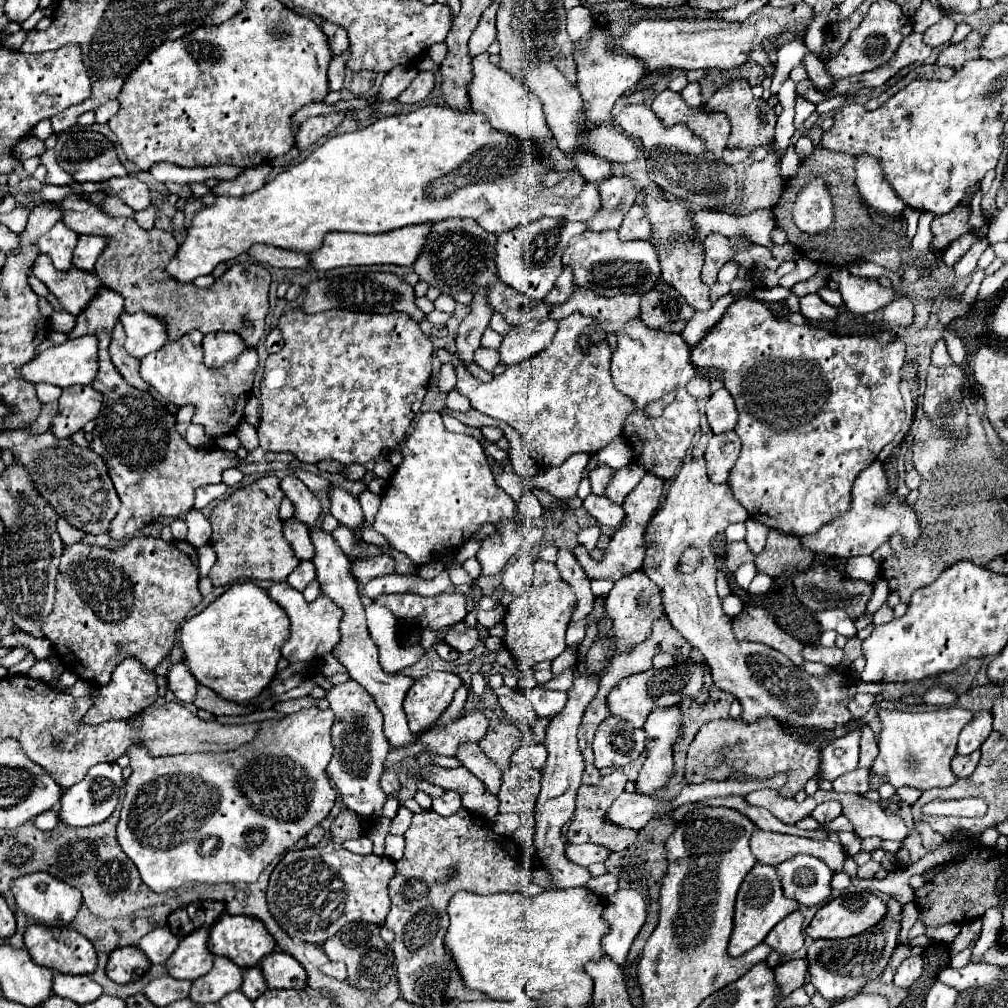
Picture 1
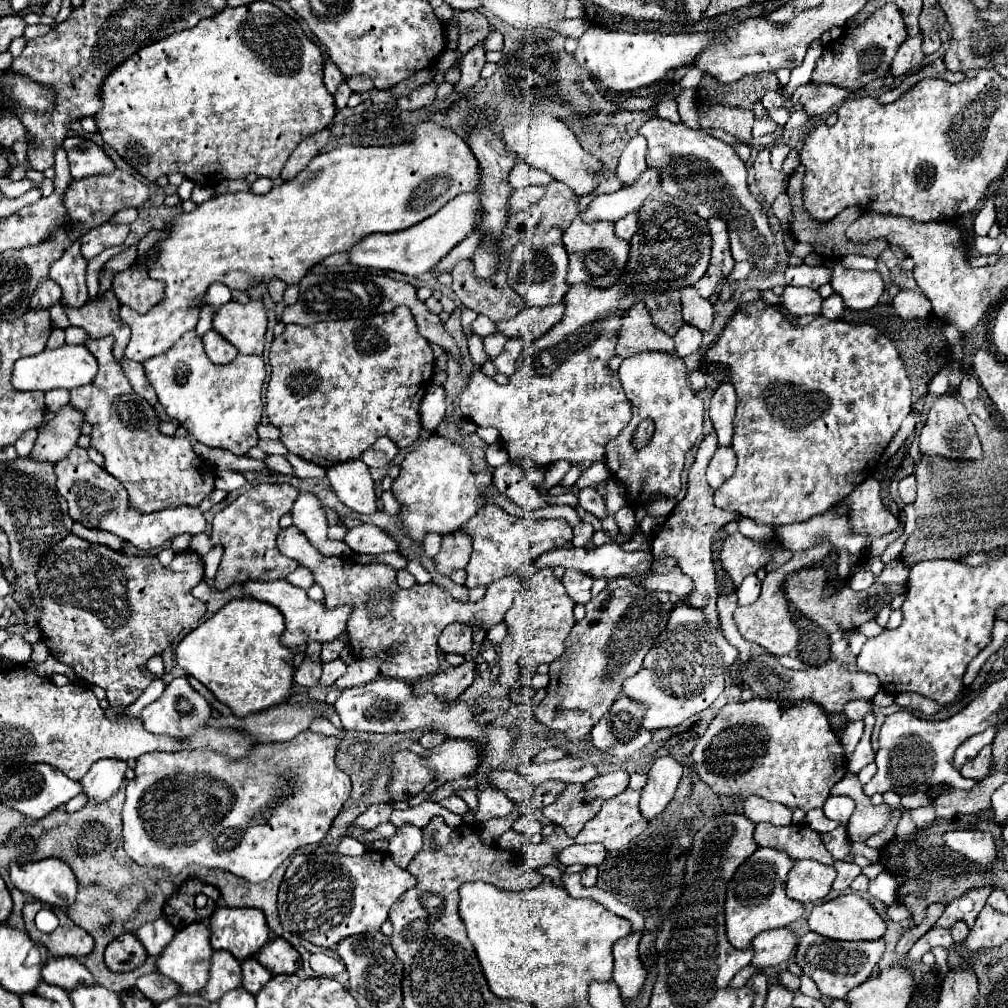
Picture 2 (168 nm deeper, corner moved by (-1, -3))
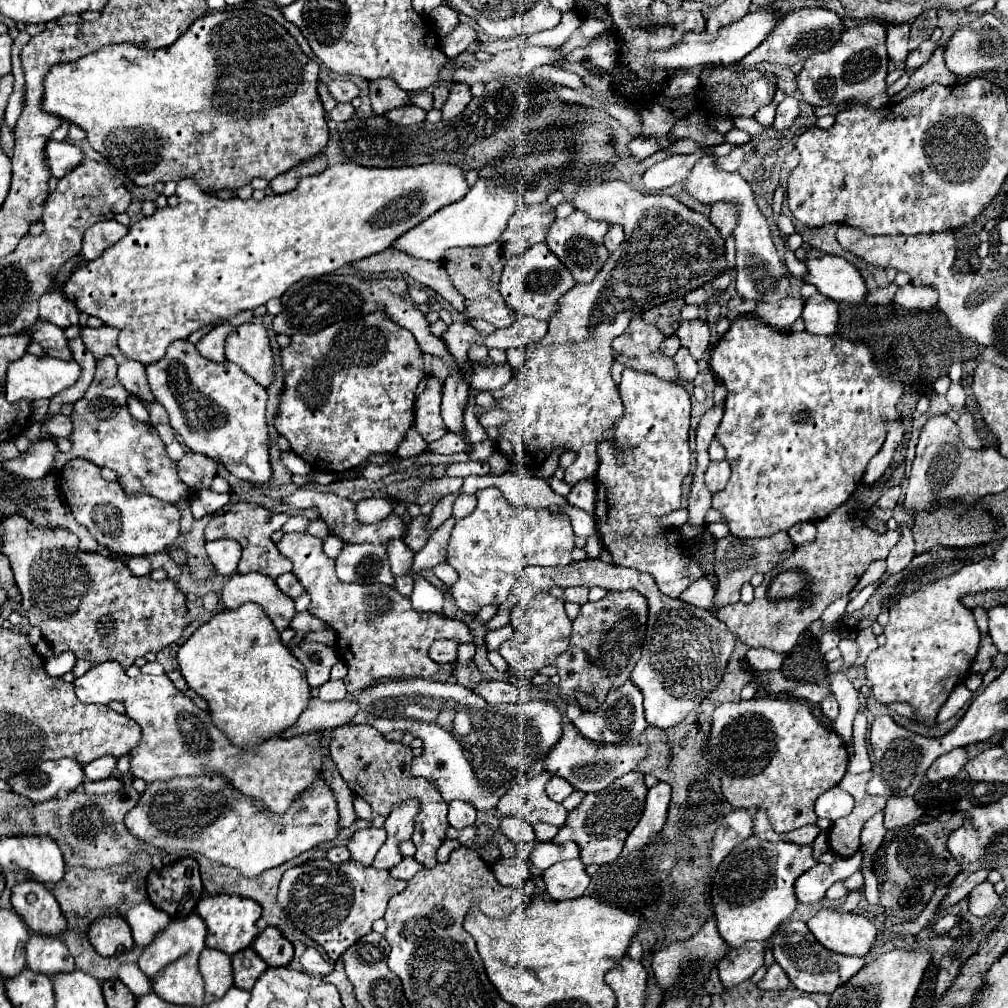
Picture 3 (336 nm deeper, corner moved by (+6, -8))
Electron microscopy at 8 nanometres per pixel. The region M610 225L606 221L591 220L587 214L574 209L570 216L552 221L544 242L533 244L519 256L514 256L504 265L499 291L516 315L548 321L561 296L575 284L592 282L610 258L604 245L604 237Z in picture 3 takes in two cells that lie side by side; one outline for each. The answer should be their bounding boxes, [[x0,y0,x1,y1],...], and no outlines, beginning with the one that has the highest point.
[[545,209,611,284],[499,242,575,321]]

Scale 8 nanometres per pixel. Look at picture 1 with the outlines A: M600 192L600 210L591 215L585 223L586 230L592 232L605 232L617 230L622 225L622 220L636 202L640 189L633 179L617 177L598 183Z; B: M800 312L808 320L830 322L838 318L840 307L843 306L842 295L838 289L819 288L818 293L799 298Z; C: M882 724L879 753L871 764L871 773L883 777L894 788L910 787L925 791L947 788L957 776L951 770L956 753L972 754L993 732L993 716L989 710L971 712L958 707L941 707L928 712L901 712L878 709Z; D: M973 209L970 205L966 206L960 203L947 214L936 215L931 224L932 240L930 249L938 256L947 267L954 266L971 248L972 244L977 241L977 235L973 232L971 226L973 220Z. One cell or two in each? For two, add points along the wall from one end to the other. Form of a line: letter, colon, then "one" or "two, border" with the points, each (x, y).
A: one
B: two, border (817, 295), (827, 303), (839, 308)
C: two, border (973, 712), (972, 717), (959, 731), (956, 740), (956, 752)
D: two, border (972, 232), (957, 237), (940, 255)

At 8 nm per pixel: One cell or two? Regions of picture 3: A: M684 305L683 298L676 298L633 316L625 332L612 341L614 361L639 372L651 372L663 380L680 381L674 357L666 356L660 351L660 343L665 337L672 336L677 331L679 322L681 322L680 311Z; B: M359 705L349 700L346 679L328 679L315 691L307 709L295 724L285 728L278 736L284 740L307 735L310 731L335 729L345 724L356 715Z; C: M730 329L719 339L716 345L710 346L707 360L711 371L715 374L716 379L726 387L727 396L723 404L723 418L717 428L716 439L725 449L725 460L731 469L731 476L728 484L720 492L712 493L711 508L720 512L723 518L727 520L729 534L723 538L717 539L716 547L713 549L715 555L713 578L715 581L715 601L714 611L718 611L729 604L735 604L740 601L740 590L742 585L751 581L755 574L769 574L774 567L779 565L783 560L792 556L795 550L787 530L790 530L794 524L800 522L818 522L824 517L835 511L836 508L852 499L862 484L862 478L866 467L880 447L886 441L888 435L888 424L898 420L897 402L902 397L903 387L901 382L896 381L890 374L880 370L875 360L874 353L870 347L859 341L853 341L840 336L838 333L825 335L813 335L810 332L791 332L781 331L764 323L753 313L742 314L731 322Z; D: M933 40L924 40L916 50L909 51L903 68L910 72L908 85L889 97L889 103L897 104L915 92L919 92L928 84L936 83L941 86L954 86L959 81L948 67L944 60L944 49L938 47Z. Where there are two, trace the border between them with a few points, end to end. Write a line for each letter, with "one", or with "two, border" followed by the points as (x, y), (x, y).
A: two, border (640, 314), (647, 323), (651, 323), (665, 336)
B: two, border (315, 695), (325, 701), (347, 697)
C: two, border (786, 531), (776, 531), (772, 535), (747, 539), (742, 539), (729, 533)
D: two, border (937, 46), (924, 63), (910, 72)

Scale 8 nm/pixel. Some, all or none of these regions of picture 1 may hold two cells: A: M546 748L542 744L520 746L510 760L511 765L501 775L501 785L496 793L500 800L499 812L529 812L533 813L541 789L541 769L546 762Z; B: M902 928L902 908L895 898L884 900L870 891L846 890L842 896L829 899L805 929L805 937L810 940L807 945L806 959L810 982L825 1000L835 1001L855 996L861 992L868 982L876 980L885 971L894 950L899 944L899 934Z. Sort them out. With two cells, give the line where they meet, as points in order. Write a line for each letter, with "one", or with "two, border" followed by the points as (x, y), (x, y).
A: two, border (511, 765), (526, 764), (540, 770)
B: two, border (887, 904), (885, 914), (868, 929), (847, 937), (819, 938), (810, 941)

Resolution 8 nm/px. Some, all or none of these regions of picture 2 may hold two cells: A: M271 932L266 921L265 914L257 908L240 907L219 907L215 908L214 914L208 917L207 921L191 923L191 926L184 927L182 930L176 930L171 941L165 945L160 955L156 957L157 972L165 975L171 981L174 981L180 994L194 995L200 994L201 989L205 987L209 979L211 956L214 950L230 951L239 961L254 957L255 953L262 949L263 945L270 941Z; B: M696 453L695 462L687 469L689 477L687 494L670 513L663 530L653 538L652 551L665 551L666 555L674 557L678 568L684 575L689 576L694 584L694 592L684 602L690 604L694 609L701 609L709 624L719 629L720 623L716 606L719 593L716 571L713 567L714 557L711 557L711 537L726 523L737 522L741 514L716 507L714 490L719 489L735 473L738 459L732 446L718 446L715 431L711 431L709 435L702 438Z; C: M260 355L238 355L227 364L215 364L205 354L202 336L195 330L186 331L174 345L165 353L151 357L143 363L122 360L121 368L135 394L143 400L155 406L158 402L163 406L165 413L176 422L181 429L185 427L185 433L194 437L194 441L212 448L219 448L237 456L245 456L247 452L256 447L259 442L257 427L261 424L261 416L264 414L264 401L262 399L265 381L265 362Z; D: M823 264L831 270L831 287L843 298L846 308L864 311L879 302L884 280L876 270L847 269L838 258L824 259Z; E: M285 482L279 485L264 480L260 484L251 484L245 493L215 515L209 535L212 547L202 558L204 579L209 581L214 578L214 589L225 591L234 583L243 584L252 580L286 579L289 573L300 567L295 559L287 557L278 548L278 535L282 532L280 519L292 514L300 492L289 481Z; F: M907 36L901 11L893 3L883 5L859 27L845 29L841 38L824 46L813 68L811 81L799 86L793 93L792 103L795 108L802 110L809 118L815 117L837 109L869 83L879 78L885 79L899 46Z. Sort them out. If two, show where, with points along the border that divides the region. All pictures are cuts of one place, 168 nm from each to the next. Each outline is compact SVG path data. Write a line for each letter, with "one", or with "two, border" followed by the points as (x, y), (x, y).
A: two, border (207, 921), (209, 943), (213, 950)
B: two, border (717, 445), (705, 470), (706, 481), (713, 490)
C: two, border (142, 363), (144, 375), (155, 392), (158, 401)
D: one
E: two, border (212, 545), (218, 543), (223, 548), (221, 560), (214, 578)
F: two, border (810, 82), (846, 87), (853, 94)

